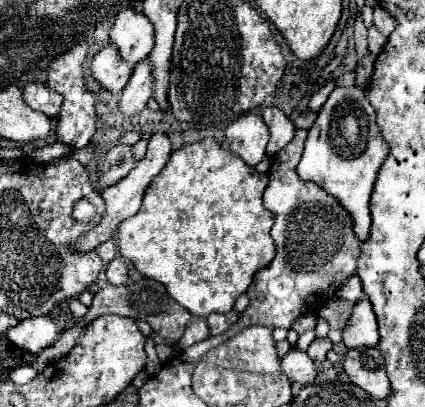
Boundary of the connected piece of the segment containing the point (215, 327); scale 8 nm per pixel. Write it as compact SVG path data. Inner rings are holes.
M228 312L228 314L210 314L210 316L206 316L208 328L210 328L210 336L218 336L218 334L226 332L236 320L238 320L238 314L236 314L236 312Z

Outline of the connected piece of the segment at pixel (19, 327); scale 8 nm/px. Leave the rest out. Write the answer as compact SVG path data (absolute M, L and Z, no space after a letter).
M36 316L36 318L28 318L24 322L18 322L14 328L10 328L6 332L6 336L16 346L20 346L32 354L38 354L44 348L52 346L58 340L60 332L50 316Z

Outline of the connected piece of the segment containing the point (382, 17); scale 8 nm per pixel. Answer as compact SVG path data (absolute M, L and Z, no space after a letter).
M376 6L374 8L374 26L382 32L382 36L390 36L390 32L394 30L394 20L390 18L390 14L384 8Z

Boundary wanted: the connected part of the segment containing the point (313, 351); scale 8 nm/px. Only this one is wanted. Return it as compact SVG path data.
M326 338L326 340L314 340L308 348L308 356L316 362L322 362L326 360L326 352L332 348L332 342Z

